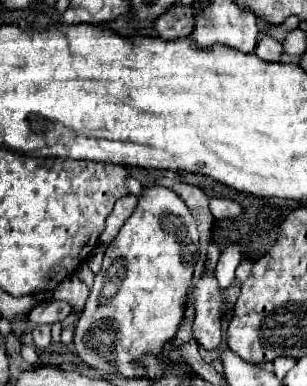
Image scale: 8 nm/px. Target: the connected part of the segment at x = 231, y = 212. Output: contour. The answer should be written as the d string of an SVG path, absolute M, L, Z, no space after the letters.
M212 198L210 210L212 210L214 218L218 218L218 220L236 218L240 214L240 206L234 200L226 200L226 198Z

